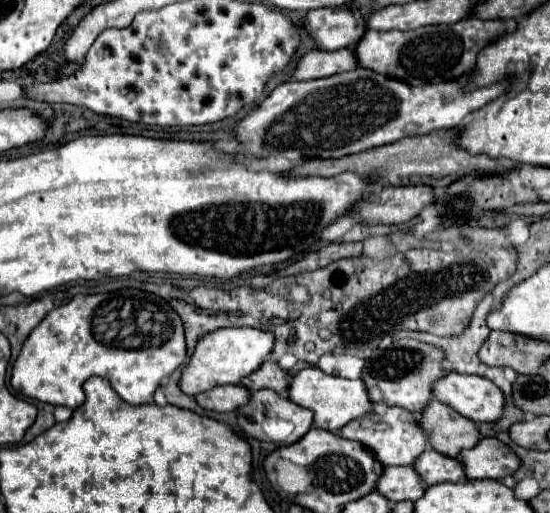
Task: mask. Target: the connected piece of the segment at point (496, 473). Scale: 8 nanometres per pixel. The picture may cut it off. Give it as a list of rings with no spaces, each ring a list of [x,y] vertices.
[[[496,437],[480,439],[474,449],[462,451],[460,459],[468,479],[502,479],[520,467],[520,457]]]

